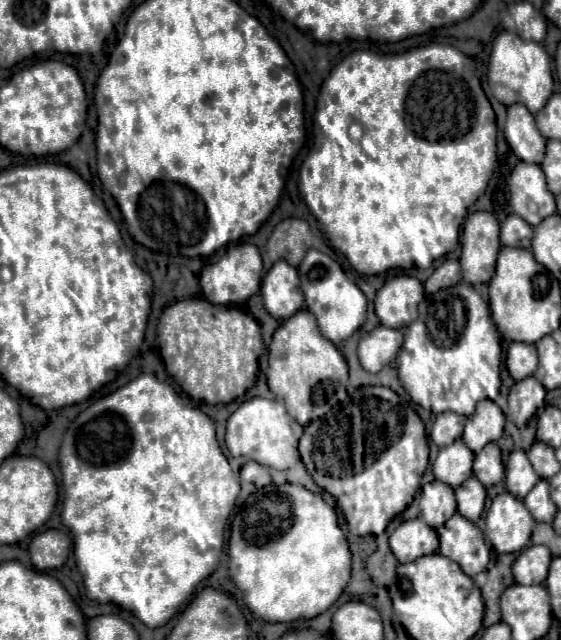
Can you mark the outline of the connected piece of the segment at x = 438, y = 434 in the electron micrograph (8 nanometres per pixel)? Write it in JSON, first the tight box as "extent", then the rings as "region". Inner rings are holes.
{"extent":[430,413,464,447],"region":[[[440,413],[436,419],[434,419],[434,425],[432,425],[432,431],[430,431],[430,439],[438,445],[438,447],[446,447],[448,443],[456,441],[464,431],[464,423],[462,423],[462,417],[456,415],[456,413]]]}

